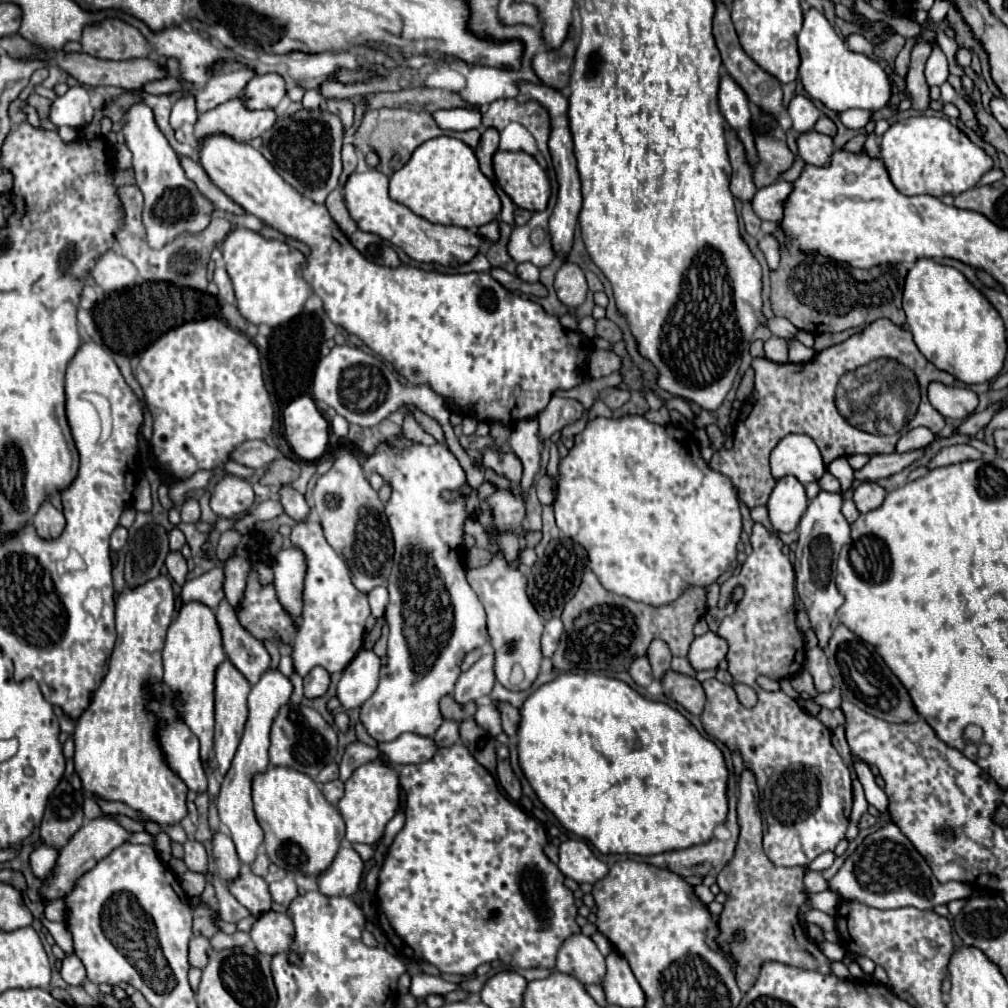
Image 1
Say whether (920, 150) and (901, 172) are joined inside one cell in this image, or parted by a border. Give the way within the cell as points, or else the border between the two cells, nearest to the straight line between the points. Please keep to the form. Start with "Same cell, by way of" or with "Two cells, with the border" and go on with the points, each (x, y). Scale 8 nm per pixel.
Same cell, by way of (918, 168)

